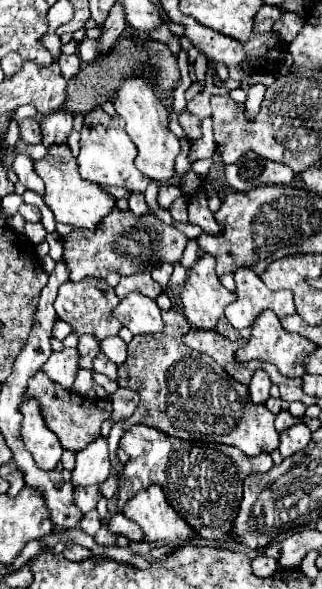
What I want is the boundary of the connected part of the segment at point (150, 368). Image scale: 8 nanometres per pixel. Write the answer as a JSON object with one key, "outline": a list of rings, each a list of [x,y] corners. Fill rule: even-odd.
{"outline":[[[168,310],[162,312],[162,316],[164,316],[164,330],[160,334],[134,336],[132,342],[128,344],[126,362],[118,366],[118,386],[130,388],[140,394],[136,412],[124,422],[124,432],[134,424],[144,424],[180,440],[220,442],[220,444],[236,446],[248,456],[256,456],[260,452],[274,452],[278,448],[274,414],[264,404],[248,402],[248,386],[228,376],[224,368],[220,368],[208,354],[200,354],[184,346],[182,336],[190,330],[190,322],[184,318],[180,310]]]}

